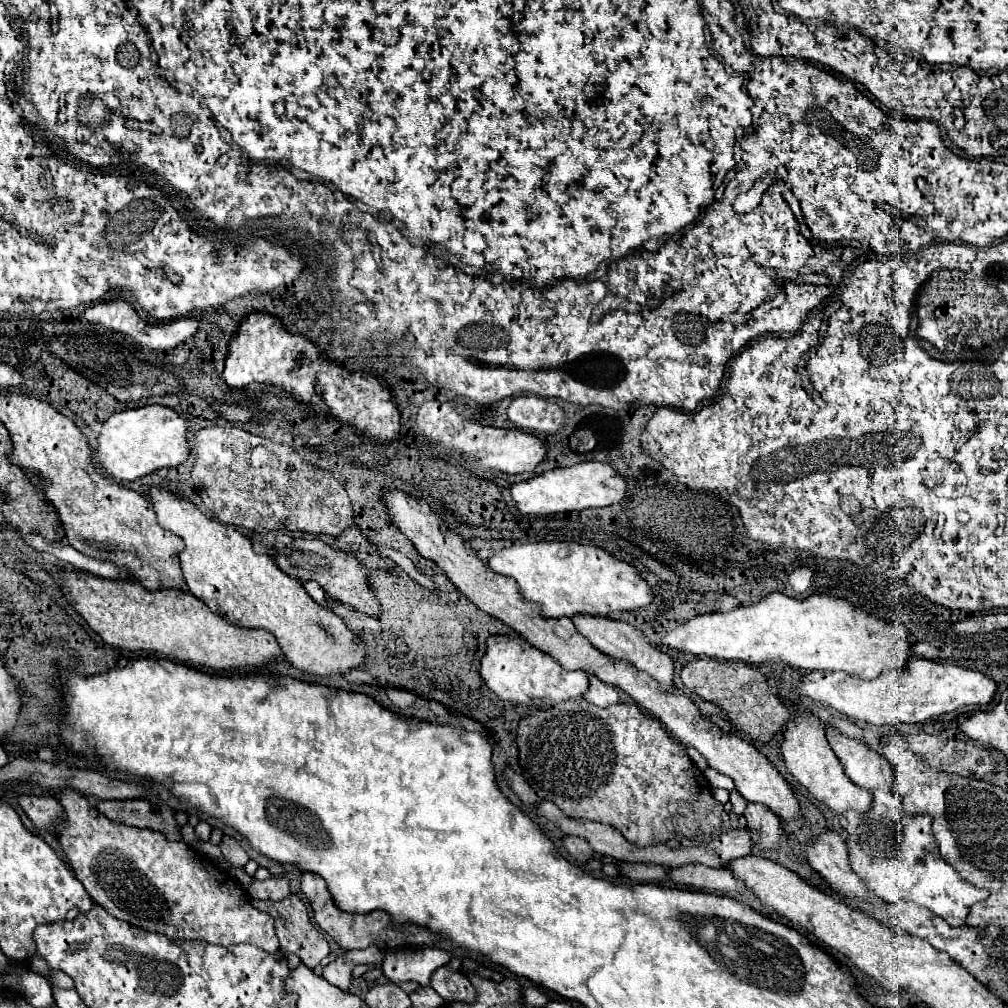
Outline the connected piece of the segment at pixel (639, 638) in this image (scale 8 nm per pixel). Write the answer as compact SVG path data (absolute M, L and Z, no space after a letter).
M573 615L571 621L575 623L577 631L583 637L587 637L591 641L591 645L597 647L599 651L603 651L605 655L609 655L613 659L631 661L639 671L649 673L655 681L659 681L659 685L665 691L673 689L673 661L669 659L669 655L665 651L653 647L641 629L637 629L625 621L613 621L613 619L601 617L601 615Z

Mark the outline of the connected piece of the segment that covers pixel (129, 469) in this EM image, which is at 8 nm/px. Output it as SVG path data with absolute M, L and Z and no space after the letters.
M145 405L113 413L97 437L97 463L115 481L135 481L163 467L177 467L189 457L187 421L165 405Z

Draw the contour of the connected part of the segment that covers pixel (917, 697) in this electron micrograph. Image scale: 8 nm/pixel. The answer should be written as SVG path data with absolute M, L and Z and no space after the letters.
M911 659L905 671L885 671L873 681L865 681L857 675L841 671L811 671L803 677L797 691L813 701L837 709L841 715L855 723L869 725L899 725L899 723L921 723L951 711L983 711L997 691L997 683L973 669L957 665L941 665L929 659Z

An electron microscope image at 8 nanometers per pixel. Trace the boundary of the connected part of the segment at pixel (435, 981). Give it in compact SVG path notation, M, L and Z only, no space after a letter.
M449 965L439 967L429 983L447 1003L449 1001L473 1001L475 989L467 981L467 977L461 971L453 971Z

